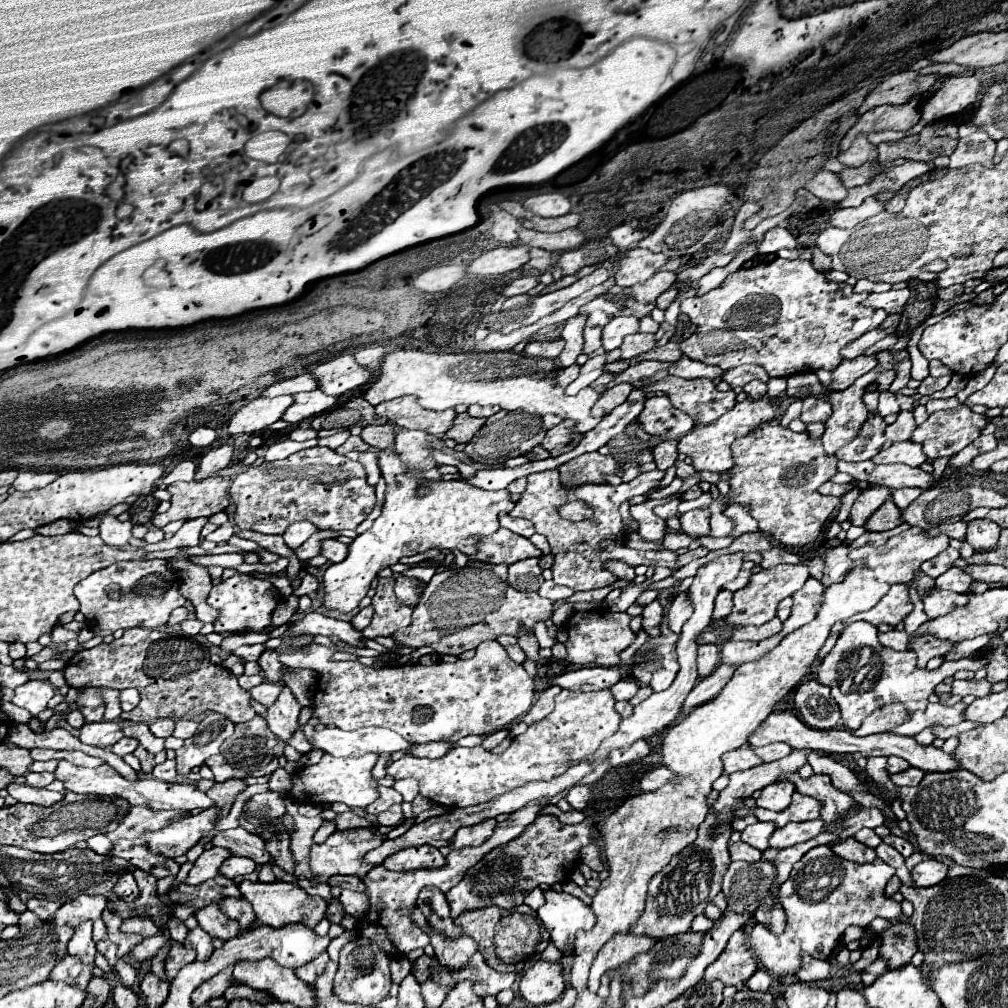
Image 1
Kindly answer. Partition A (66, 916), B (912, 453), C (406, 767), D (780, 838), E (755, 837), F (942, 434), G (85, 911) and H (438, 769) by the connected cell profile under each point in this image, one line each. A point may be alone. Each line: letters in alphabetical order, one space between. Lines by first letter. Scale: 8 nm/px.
A G
B
C H
D
E
F

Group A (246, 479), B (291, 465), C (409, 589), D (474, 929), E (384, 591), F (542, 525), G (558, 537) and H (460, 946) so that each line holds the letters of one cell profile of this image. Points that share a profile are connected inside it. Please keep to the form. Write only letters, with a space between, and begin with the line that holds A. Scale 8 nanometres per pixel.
A B
C
D
E
F G
H

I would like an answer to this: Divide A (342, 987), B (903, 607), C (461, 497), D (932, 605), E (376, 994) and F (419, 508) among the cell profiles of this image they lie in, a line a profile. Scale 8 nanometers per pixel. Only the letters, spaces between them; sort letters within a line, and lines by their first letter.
A E
B
C F
D

